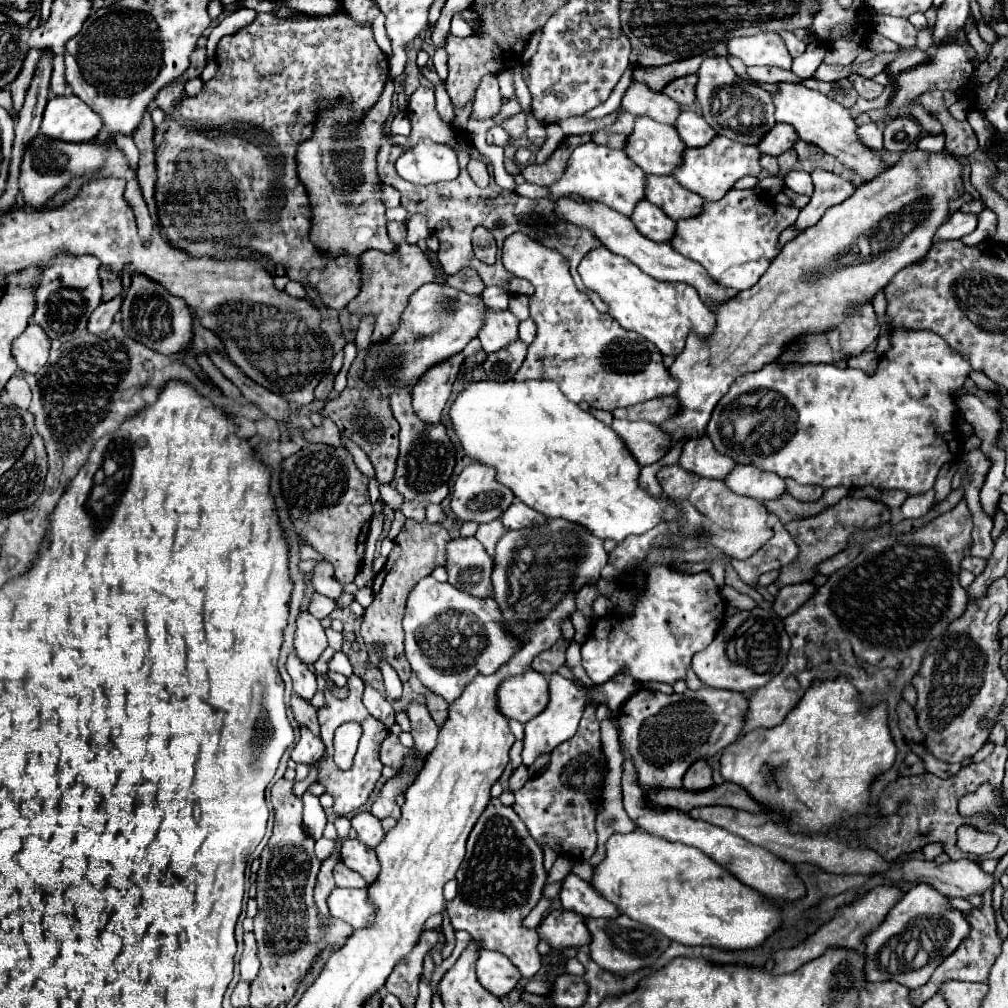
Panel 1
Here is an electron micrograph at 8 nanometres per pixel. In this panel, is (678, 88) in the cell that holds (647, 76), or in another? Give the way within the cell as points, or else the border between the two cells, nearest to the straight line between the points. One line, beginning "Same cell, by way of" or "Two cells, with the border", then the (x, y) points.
Two cells, with the border (661, 92), (662, 88), (665, 87), (667, 83), (673, 81), (673, 79), (678, 79), (684, 77), (685, 75), (697, 74)

